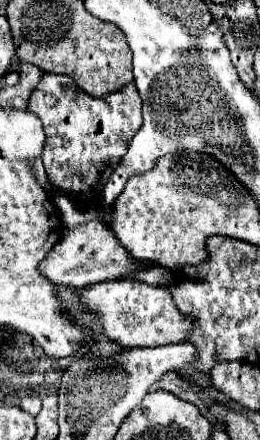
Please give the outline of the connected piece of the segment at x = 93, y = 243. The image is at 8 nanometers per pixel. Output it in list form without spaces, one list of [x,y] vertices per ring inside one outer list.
[[[87,223],[73,229],[65,229],[59,243],[53,247],[53,251],[47,255],[47,259],[39,267],[43,275],[47,275],[49,281],[55,285],[77,285],[77,287],[89,287],[103,281],[115,281],[115,279],[127,279],[129,275],[145,269],[157,267],[157,263],[151,261],[135,261],[115,239],[115,235],[105,227],[103,223]]]

